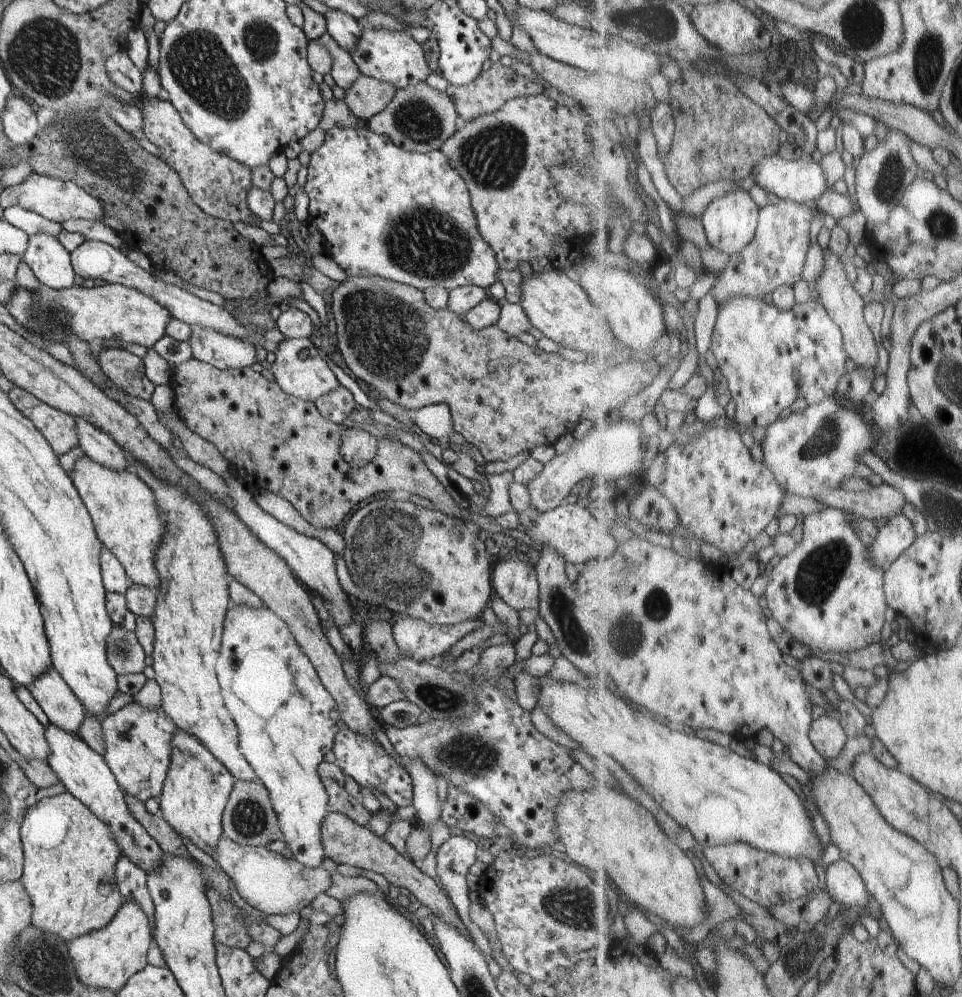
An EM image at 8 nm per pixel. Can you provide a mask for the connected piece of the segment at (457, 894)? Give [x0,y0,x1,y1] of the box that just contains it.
[435,836,490,952]

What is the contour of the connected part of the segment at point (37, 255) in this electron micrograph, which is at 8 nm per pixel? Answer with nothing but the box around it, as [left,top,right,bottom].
[22,233,75,290]

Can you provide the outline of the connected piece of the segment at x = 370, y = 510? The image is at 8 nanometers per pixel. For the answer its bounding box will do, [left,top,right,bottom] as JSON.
[343,496,492,624]

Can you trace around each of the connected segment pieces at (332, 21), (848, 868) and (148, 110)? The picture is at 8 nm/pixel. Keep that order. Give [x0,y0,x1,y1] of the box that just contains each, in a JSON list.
[[324,11,362,53],[827,858,872,906],[143,100,258,225]]

